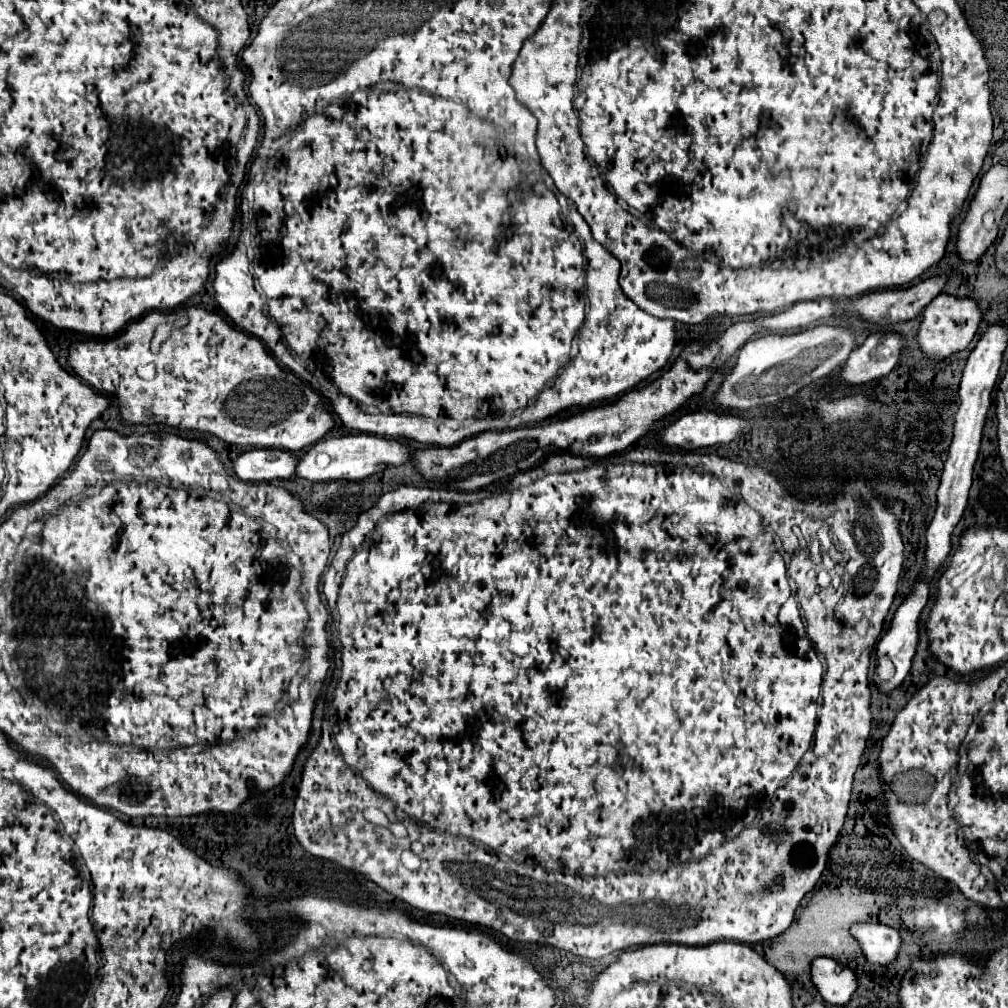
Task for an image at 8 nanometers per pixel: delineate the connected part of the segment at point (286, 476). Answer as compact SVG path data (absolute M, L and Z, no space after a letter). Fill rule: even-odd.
M251 450L233 462L235 474L245 482L291 480L299 458L287 450Z

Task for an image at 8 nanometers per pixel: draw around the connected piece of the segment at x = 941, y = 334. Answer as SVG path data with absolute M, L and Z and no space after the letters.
M941 292L923 310L923 322L921 322L919 334L917 334L919 346L925 354L933 356L935 360L943 360L969 346L969 342L973 340L973 336L977 332L979 322L981 322L981 308L979 308L977 300L973 300L971 296L953 296L953 294Z

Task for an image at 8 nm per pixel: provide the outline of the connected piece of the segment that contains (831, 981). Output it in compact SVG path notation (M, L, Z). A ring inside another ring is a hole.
M827 956L813 960L813 984L823 1000L839 1006L847 1004L859 986L857 974L851 968Z

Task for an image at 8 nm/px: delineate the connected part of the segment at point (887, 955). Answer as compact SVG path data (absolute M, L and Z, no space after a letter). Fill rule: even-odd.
M855 924L851 934L859 940L865 958L873 964L891 964L901 948L901 934L883 924Z

